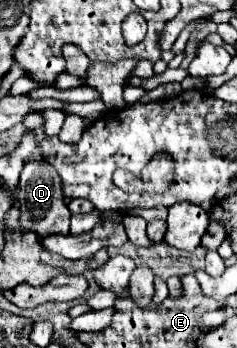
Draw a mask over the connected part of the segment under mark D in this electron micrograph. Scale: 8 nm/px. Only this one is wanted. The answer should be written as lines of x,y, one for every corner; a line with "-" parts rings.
29,160
23,166
17,198
19,198
19,208
21,208
21,218
19,218
21,230
35,232
41,238
49,234
69,234
71,212
65,204
63,182
59,180
59,174
55,172
55,168
47,164
47,160

